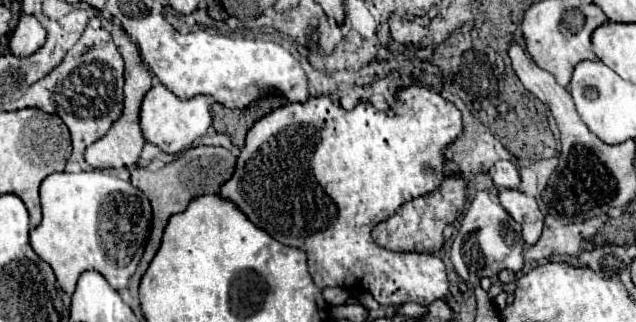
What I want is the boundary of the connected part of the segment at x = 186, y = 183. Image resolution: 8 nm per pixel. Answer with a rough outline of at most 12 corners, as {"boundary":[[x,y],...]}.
{"boundary":[[190,147],[158,171],[136,167],[132,185],[152,203],[152,231],[130,293],[156,255],[162,231],[190,199],[216,193],[236,157]]}

